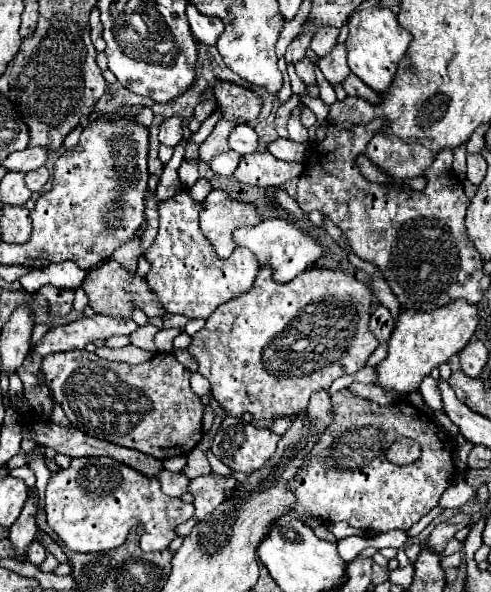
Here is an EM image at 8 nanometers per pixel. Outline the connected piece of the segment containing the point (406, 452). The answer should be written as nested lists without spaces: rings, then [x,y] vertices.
[[[400,437],[394,445],[390,445],[390,449],[386,451],[386,457],[394,465],[408,465],[408,463],[414,463],[420,459],[420,447],[418,447],[418,443],[414,443],[414,439]]]

